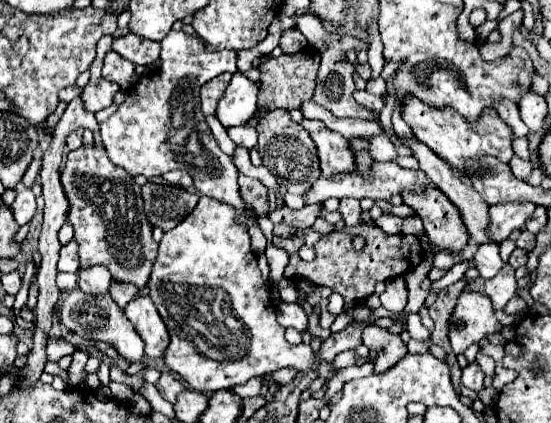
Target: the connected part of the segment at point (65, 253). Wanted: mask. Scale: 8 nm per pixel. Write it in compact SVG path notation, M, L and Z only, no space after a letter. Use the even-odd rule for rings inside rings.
M69 241L61 247L61 257L57 263L59 271L77 271L79 269L79 253L77 253L77 241Z

